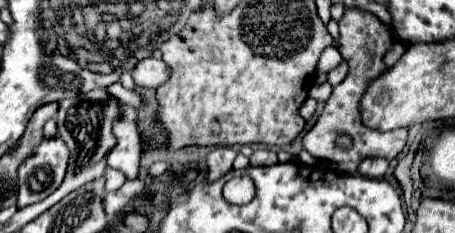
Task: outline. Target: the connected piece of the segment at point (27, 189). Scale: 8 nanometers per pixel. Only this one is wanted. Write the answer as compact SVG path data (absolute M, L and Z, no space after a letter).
M56 135L44 139L18 167L18 201L16 207L38 203L54 193L66 173L68 147Z

